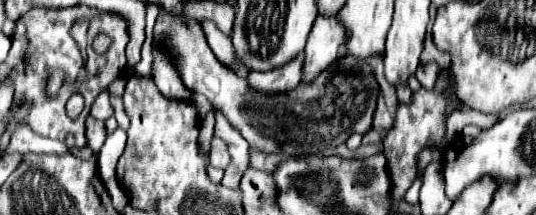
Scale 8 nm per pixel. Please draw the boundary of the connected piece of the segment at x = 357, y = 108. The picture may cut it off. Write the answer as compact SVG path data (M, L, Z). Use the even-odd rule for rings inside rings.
M190 26L190 32L172 32L168 36L164 32L156 32L156 34L158 34L158 38L162 38L162 42L166 42L166 48L174 56L174 62L178 66L178 72L182 74L186 88L194 94L196 92L204 94L226 116L226 120L232 124L232 128L236 128L242 134L242 138L248 140L248 144L252 148L256 148L258 152L284 154L288 158L310 156L310 154L318 154L326 148L344 144L348 140L348 136L354 132L366 134L372 128L372 118L374 118L380 86L378 86L378 82L374 78L374 70L368 62L362 62L354 56L342 56L332 66L322 70L322 74L318 74L318 78L312 84L308 84L308 88L300 86L300 88L296 88L296 94L294 94L294 90L282 92L282 94L266 94L266 92L258 92L258 90L250 88L244 78L238 78L234 72L230 72L224 64L220 64L216 60L216 56L212 54L212 50L206 42L202 26Z

